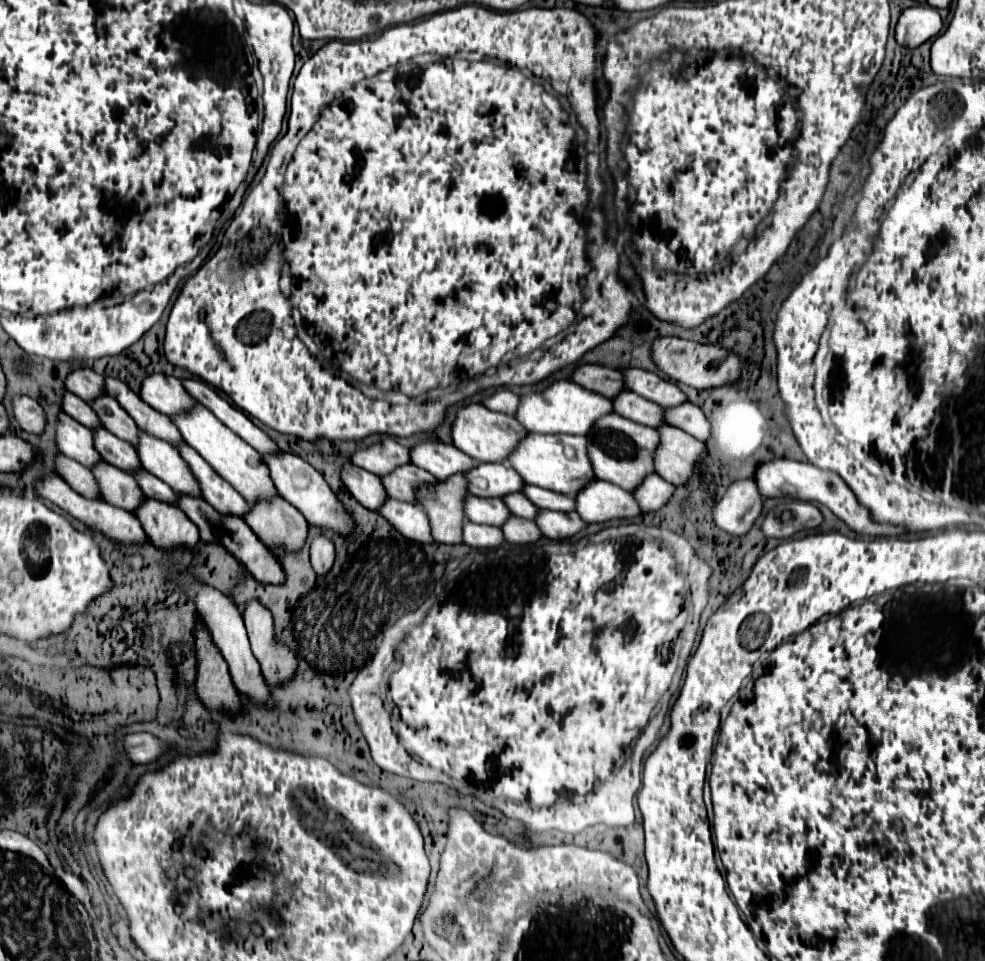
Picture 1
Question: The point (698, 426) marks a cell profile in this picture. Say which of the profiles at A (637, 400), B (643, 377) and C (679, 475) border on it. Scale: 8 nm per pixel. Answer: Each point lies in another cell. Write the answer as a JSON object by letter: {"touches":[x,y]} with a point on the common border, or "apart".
{"A":{"touches":[664,416]},"B":{"touches":[677,405]},"C":{"touches":[686,432]}}

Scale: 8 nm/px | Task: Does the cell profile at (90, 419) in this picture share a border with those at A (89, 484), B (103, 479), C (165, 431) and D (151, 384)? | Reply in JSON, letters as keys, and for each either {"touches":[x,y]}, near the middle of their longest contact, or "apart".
{"A":"apart","B":"apart","C":"apart","D":"apart"}

